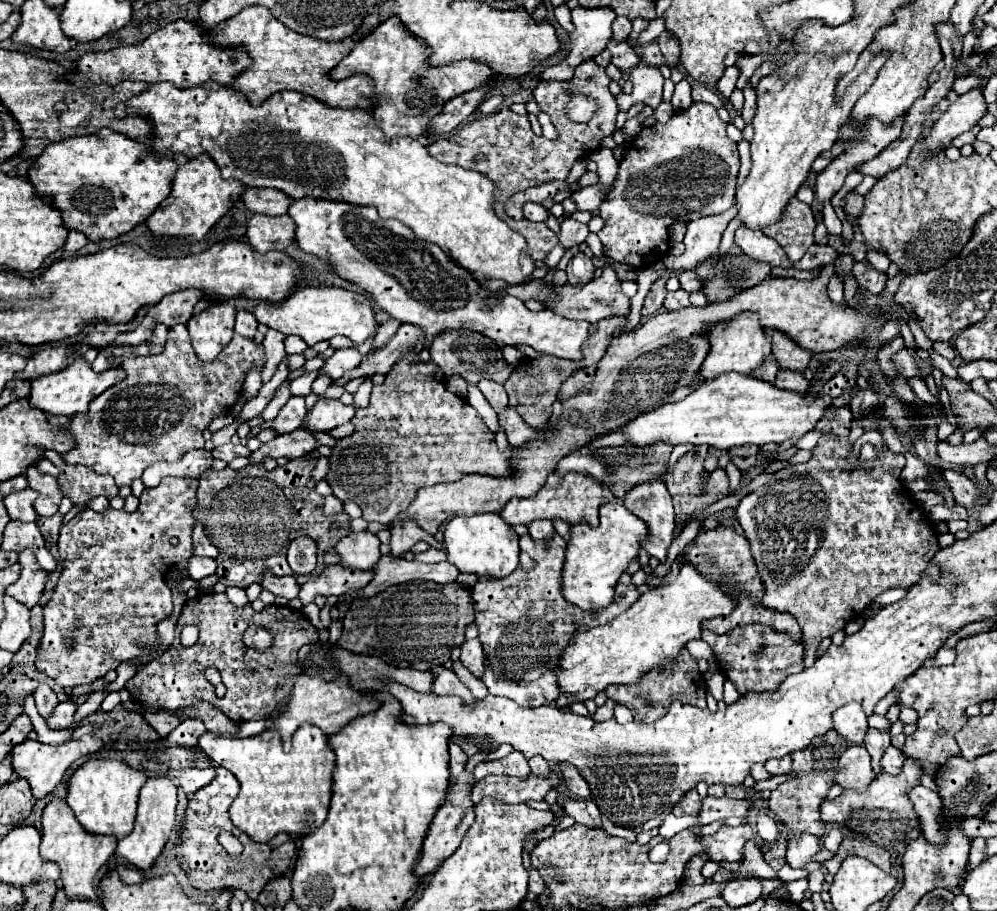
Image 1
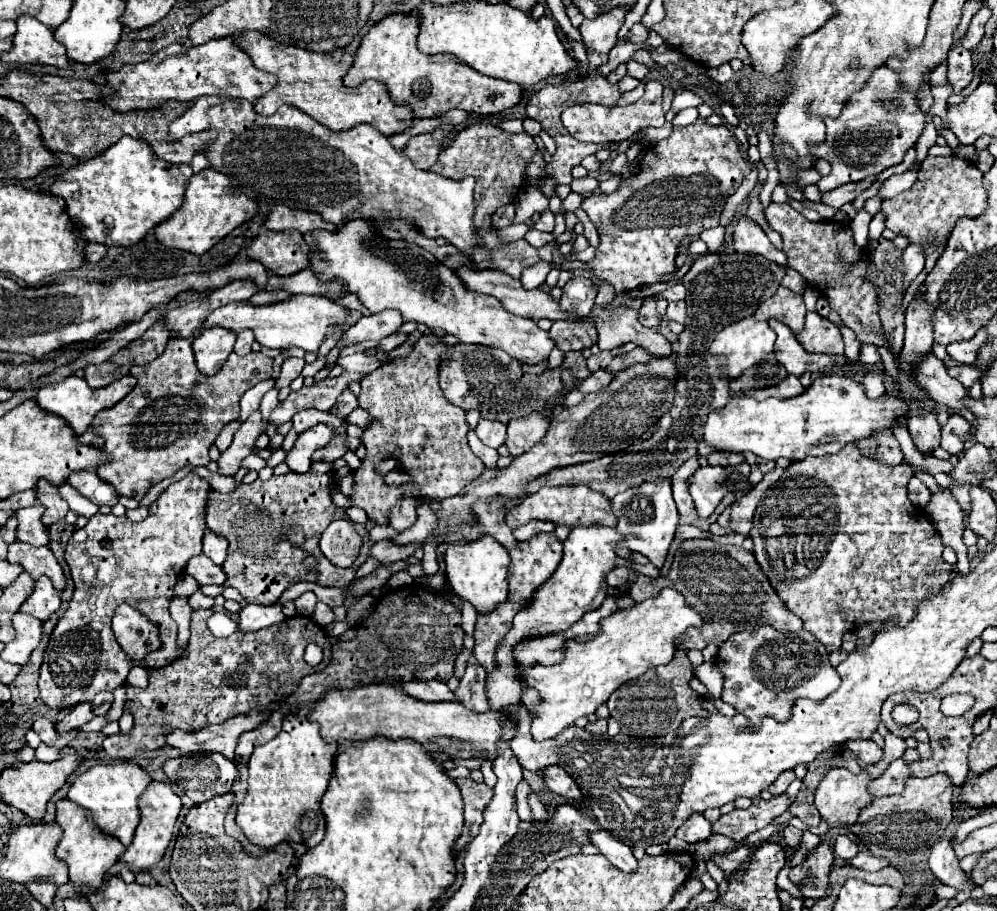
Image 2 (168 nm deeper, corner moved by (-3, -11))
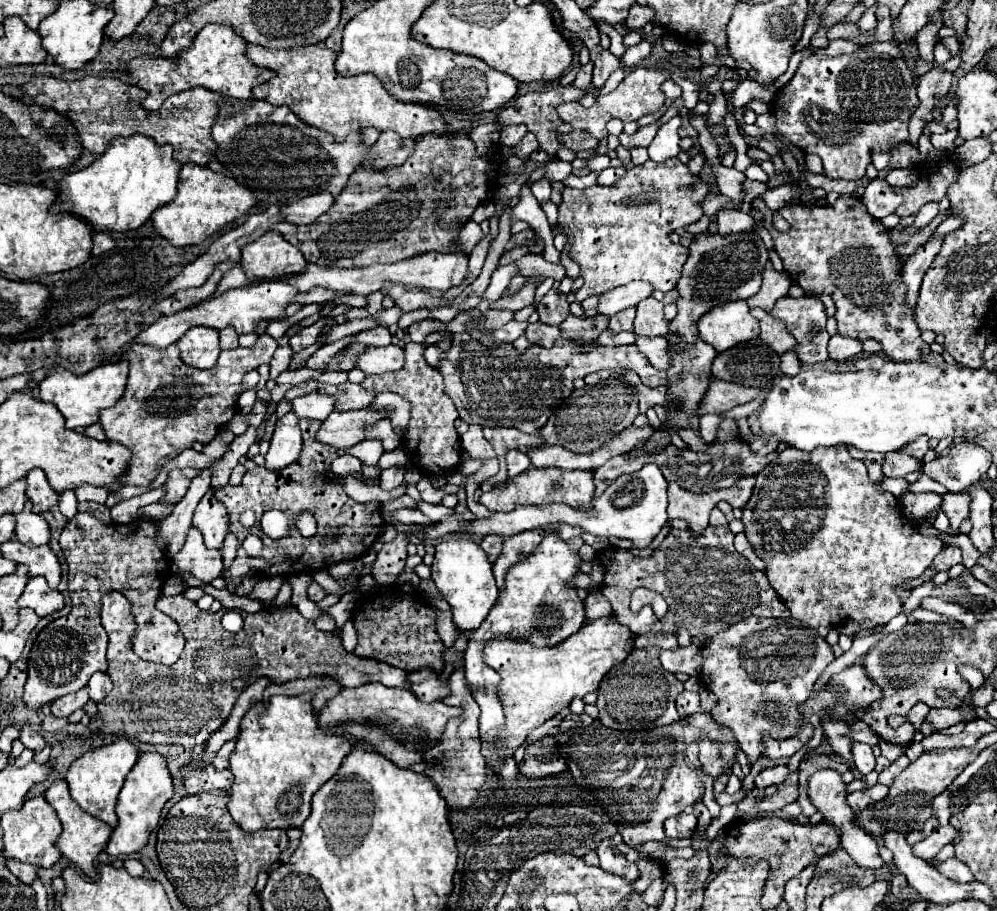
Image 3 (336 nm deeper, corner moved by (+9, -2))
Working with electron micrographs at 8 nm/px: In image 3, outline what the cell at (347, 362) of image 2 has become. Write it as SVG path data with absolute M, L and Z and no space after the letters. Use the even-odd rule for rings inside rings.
M396 344L388 346L366 346L364 352L356 356L356 368L364 374L384 374L400 370L404 364L404 350Z

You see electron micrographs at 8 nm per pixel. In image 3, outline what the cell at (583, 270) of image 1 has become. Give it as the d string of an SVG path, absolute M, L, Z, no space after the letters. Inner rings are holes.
M552 288L540 300L536 312L540 314L540 322L544 322L544 324L562 324L566 320L566 316L570 314L570 302L568 302L566 294Z

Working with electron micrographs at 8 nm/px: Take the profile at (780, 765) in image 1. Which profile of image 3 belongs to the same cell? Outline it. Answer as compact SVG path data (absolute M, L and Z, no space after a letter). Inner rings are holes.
M772 766L772 768L764 768L764 770L756 776L754 784L756 784L756 788L766 788L766 786L770 786L770 784L780 784L780 782L784 782L786 776L788 776L788 768L786 768L786 766Z

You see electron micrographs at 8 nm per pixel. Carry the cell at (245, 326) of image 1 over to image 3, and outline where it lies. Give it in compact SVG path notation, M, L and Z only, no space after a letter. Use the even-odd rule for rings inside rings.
M232 326L220 330L220 346L222 350L232 350L232 348L238 348L238 334Z

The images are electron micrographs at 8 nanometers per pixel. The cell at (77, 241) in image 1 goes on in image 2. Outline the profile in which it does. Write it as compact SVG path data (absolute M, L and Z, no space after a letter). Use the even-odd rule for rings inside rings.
M88 243L84 253L86 253L86 261L100 261L104 255L106 255L108 247L104 245L96 245L96 243Z

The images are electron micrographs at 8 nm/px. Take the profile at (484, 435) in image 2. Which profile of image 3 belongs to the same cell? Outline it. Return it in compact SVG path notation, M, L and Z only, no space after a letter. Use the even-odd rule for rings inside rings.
M470 424L470 430L466 434L460 436L460 446L470 454L470 458L494 458L494 450L488 444L488 440L482 434L482 426L480 424Z

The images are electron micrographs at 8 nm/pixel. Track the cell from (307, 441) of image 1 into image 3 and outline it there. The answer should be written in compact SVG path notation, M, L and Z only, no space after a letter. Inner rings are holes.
M370 406L362 410L338 412L334 410L316 432L316 440L332 448L350 448L364 440L364 426L374 420L384 418L384 414L374 412Z

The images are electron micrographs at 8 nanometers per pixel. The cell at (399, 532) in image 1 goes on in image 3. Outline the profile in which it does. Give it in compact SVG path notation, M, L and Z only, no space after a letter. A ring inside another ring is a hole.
M392 466L380 474L380 488L382 490L394 490L404 482L404 470L402 466Z

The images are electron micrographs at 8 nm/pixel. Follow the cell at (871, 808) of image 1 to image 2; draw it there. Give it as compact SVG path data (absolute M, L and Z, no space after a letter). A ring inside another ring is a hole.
M938 773L924 779L910 777L904 789L906 791L900 795L874 799L872 805L860 811L858 823L850 827L850 831L860 837L860 843L864 843L872 855L890 859L890 863L904 875L906 881L914 875L916 879L926 879L930 849L944 835L952 821L954 783L948 775Z

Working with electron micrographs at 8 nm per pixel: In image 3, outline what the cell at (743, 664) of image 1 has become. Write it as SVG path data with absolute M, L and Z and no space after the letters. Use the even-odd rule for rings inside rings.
M744 618L728 630L718 632L712 642L702 650L704 668L702 682L704 686L716 694L718 706L712 710L716 722L732 728L734 738L740 742L746 752L750 764L760 756L760 738L764 734L772 734L772 738L788 738L788 734L796 732L796 722L800 722L800 714L796 714L798 702L810 696L814 682L824 672L824 668L834 660L834 654L824 638L816 634L816 630L804 626L800 620L788 618Z

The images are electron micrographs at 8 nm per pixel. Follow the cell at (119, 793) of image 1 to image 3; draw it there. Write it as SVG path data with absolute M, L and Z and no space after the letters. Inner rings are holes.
M126 738L114 740L108 746L102 746L102 748L96 748L96 750L82 754L80 758L74 760L74 764L66 772L70 796L78 802L78 806L82 810L90 812L96 818L102 818L110 826L116 826L118 824L116 800L118 800L122 784L124 784L128 772L132 770L132 766L136 764L136 760L138 760L138 750Z

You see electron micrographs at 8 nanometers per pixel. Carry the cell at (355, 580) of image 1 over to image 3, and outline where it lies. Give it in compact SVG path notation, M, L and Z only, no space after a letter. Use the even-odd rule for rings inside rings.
M404 538L384 544L372 564L372 576L378 584L394 584L406 566L406 544Z

